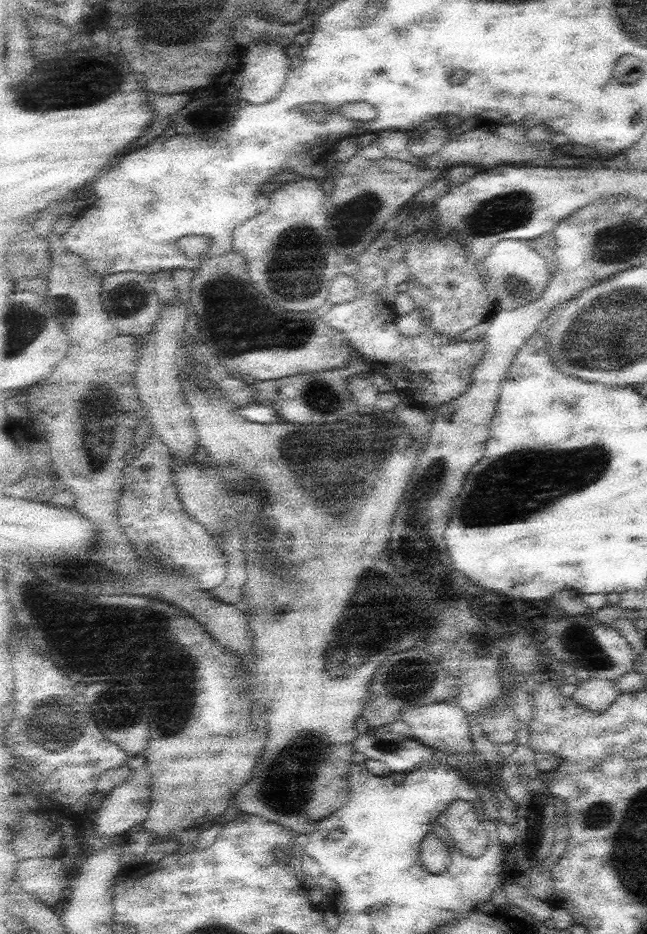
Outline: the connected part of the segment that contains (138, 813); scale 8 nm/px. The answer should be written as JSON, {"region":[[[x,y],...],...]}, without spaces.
{"region":[[[144,765],[142,769],[135,771],[135,773],[122,784],[119,784],[110,794],[105,795],[104,800],[100,804],[100,808],[97,811],[97,817],[95,819],[95,828],[93,832],[98,838],[110,838],[112,836],[125,835],[130,828],[137,825],[143,825],[148,817],[151,801],[151,774],[147,765]]]}

